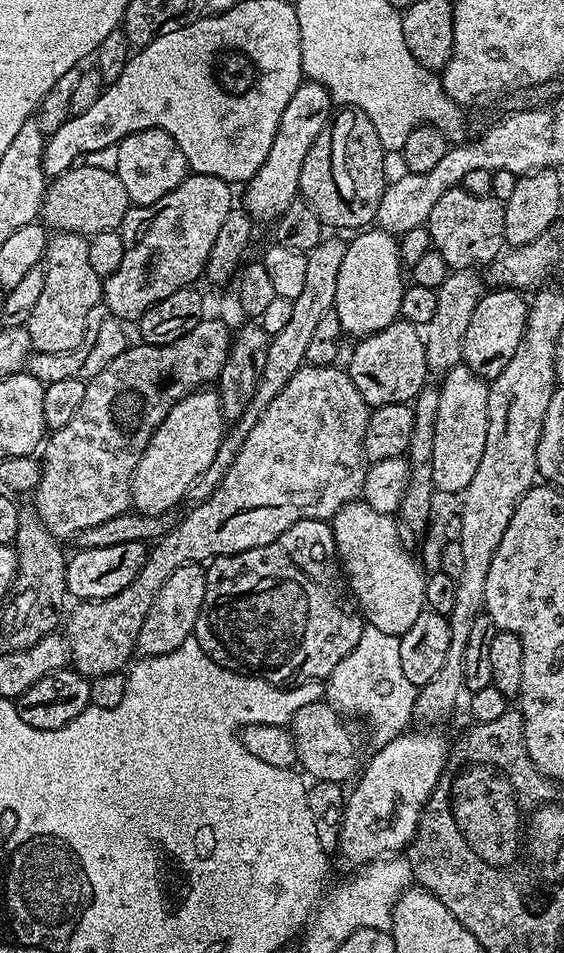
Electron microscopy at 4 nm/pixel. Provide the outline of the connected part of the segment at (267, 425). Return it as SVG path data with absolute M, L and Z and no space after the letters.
M328 362L305 363L303 368L299 368L296 371L294 378L290 378L290 382L286 382L286 386L282 386L282 394L278 394L278 398L274 398L274 402L270 402L270 406L266 406L266 410L262 414L262 418L258 418L254 430L250 430L250 434L246 434L246 440L242 442L242 446L238 450L238 454L234 458L230 470L226 470L222 482L214 490L214 494L210 494L208 500L199 501L195 506L192 506L192 509L188 513L185 511L181 515L178 526L174 526L174 530L170 530L170 534L162 537L155 547L147 553L147 560L142 568L138 570L137 577L124 590L118 594L114 594L113 597L104 597L101 600L86 600L77 603L77 608L72 613L70 613L71 611L67 613L66 623L62 628L62 635L68 642L68 655L70 657L71 667L79 672L81 676L95 678L105 676L111 672L118 672L133 659L134 653L136 652L138 630L142 630L142 622L146 622L146 610L150 610L150 602L154 602L154 594L158 594L158 590L162 590L162 582L166 582L166 578L170 578L170 574L174 574L174 570L178 570L178 566L200 564L201 562L211 561L217 556L229 556L230 554L238 554L242 550L254 550L254 546L266 546L266 542L274 542L274 538L278 538L283 532L290 530L290 526L294 526L299 520L331 521L332 517L336 515L336 512L342 510L344 504L350 504L353 500L358 500L363 497L364 473L366 471L364 439L366 438L366 430L368 429L370 405L362 398L362 394L358 394L358 386L354 386L354 382L348 376L347 371L343 367L332 367L336 366Z

